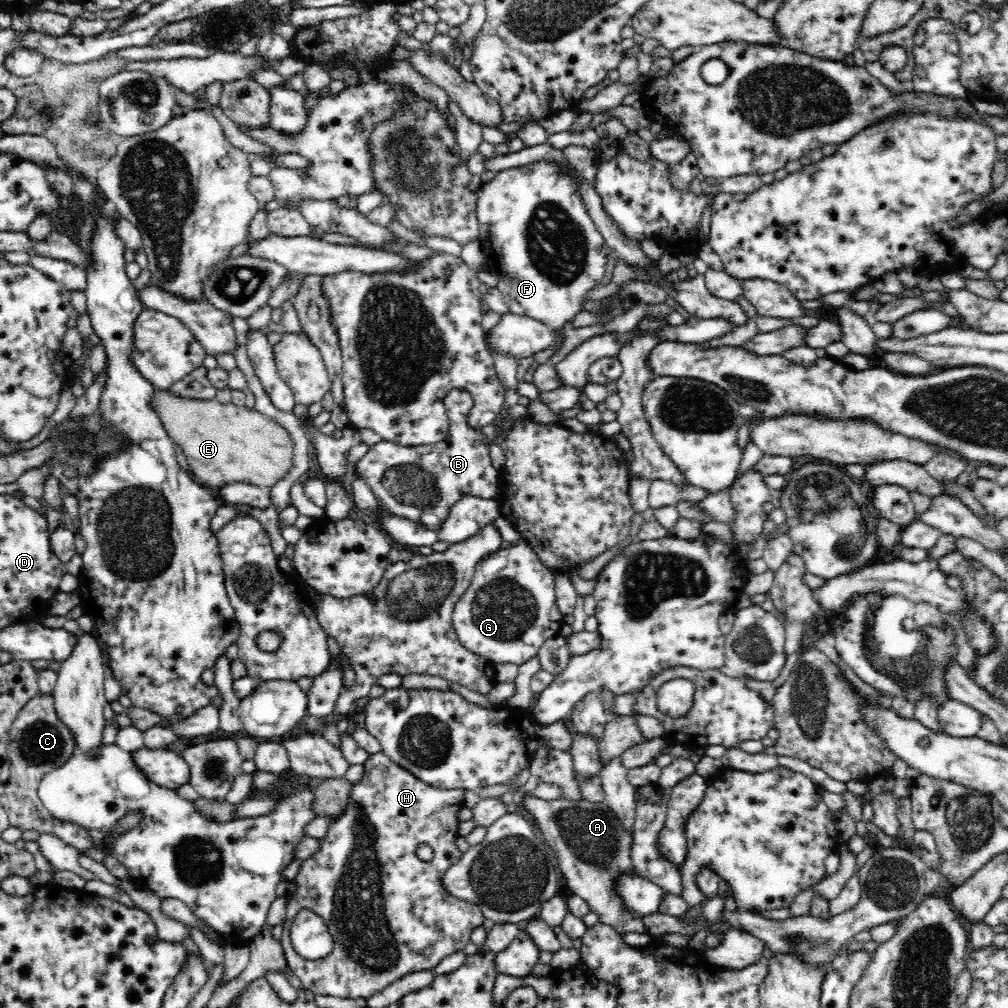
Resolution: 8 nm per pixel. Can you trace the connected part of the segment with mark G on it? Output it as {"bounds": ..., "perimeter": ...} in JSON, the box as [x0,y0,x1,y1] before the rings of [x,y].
{"bounds":[451,540,564,665],"perimeter":[[[524,540],[485,556],[476,565],[466,592],[456,601],[451,614],[459,641],[495,664],[520,665],[537,656],[544,642],[556,637],[564,625],[555,595],[555,575]]]}

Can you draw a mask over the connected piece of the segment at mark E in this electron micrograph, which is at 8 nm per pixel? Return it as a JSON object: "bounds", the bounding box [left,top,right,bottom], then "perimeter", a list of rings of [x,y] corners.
{"bounds":[152,390,294,490],"perimeter":[[[158,390],[155,394],[155,399],[152,400],[152,405],[156,409],[156,413],[160,416],[160,419],[164,423],[165,431],[170,435],[170,438],[174,441],[175,446],[178,446],[182,452],[186,455],[188,460],[188,472],[192,475],[197,483],[206,485],[208,487],[223,487],[229,485],[230,483],[244,483],[260,487],[261,489],[269,490],[278,481],[281,481],[292,468],[292,458],[294,458],[294,443],[288,434],[288,431],[282,427],[276,420],[268,418],[264,414],[256,411],[254,408],[250,409],[246,406],[239,406],[234,404],[221,404],[215,399],[213,400],[185,400],[184,398],[179,398],[176,395],[172,395],[170,391]]]}

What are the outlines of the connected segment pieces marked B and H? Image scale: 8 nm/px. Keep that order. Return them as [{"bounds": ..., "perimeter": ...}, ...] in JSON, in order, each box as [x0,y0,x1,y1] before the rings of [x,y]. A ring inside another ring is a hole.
[{"bounds":[354,388,498,531],"perimeter":[[[454,388],[445,396],[443,404],[449,419],[444,440],[420,446],[379,441],[370,446],[354,466],[383,508],[435,531],[448,518],[448,510],[464,495],[487,500],[494,500],[497,495],[498,469],[492,461],[490,444],[484,443],[482,430],[468,424],[472,395],[467,390]]]},{"bounds":[281,752,485,998],"perimeter":[[[378,752],[377,754],[370,755],[368,760],[363,764],[364,776],[362,780],[353,786],[350,801],[348,803],[347,811],[332,820],[330,830],[326,836],[321,839],[321,845],[318,852],[307,858],[303,862],[303,866],[298,871],[298,875],[294,882],[298,885],[298,892],[288,899],[288,908],[286,913],[281,914],[282,936],[281,945],[286,957],[286,962],[291,971],[300,979],[302,987],[315,992],[316,994],[325,994],[326,996],[337,996],[338,998],[368,998],[375,995],[377,992],[383,991],[384,988],[390,984],[400,980],[407,974],[428,970],[434,968],[445,956],[458,952],[470,942],[470,935],[475,928],[480,927],[482,921],[485,919],[480,907],[470,906],[466,901],[458,900],[451,896],[441,884],[441,876],[463,855],[462,851],[456,845],[456,839],[460,836],[459,833],[459,813],[465,807],[464,799],[465,793],[463,789],[444,789],[433,788],[431,785],[425,784],[419,780],[414,774],[411,774],[404,767],[399,766],[396,762],[384,754]],[[426,842],[428,846],[432,847],[434,858],[430,862],[423,862],[416,857],[416,846]],[[302,908],[309,908],[319,914],[328,925],[329,933],[333,936],[333,951],[318,960],[303,959],[298,953],[295,952],[290,938],[290,926],[292,920],[296,918],[296,914]]]}]

